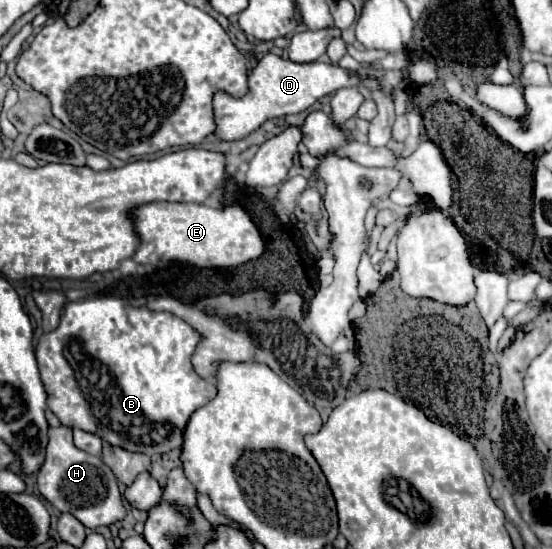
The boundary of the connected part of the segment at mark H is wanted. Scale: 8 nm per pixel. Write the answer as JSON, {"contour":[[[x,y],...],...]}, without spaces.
{"contour":[[[67,426],[49,428],[49,442],[45,450],[45,462],[37,476],[39,492],[51,502],[59,512],[73,514],[85,528],[111,526],[125,516],[125,506],[117,488],[115,474],[103,464],[101,458],[77,450],[73,444],[73,432]]]}

